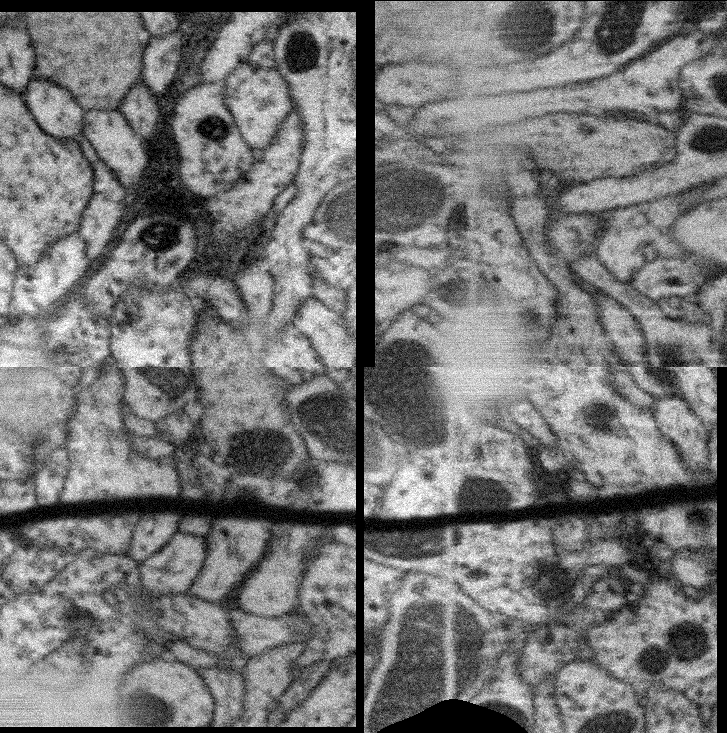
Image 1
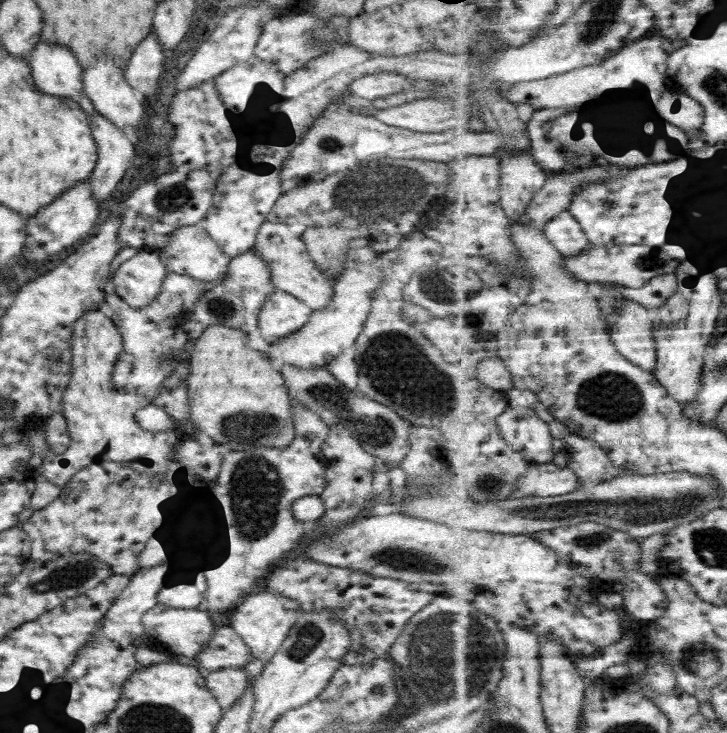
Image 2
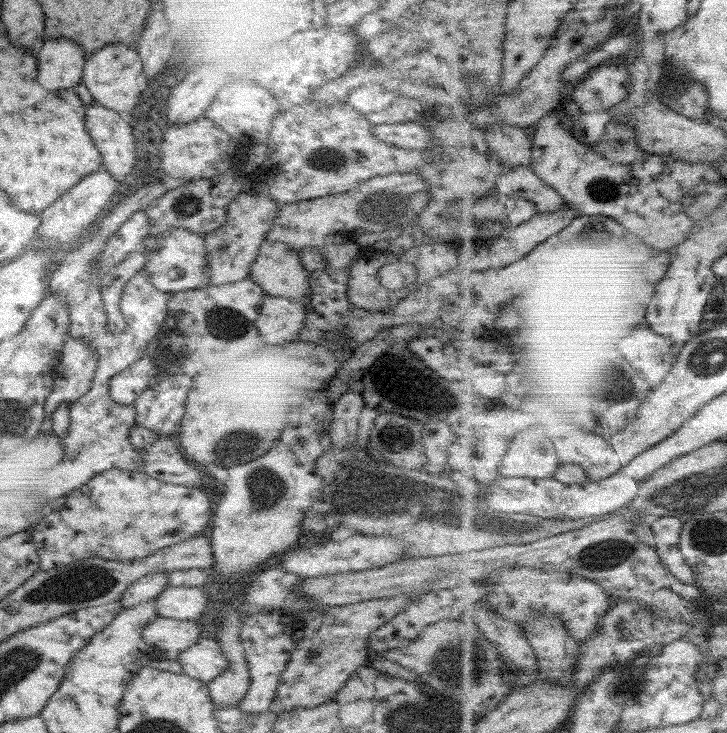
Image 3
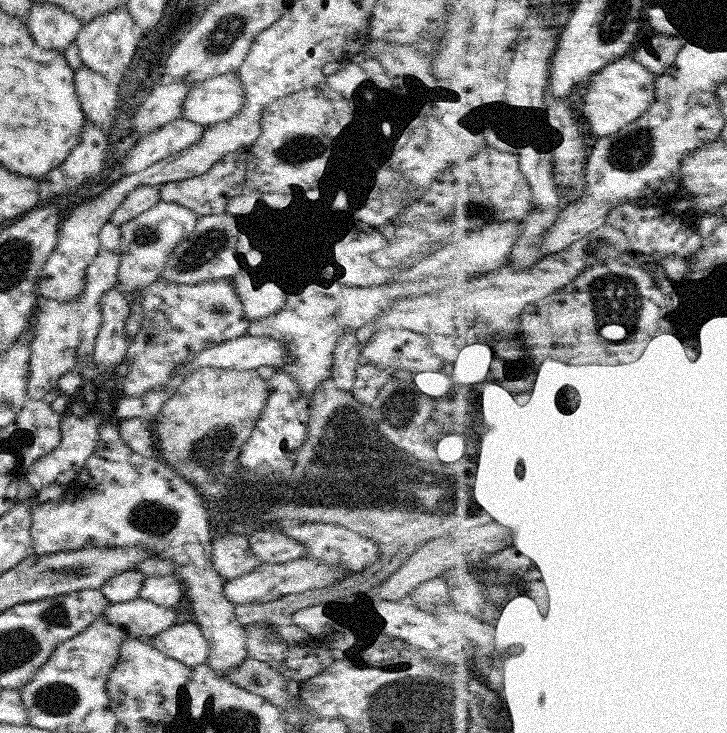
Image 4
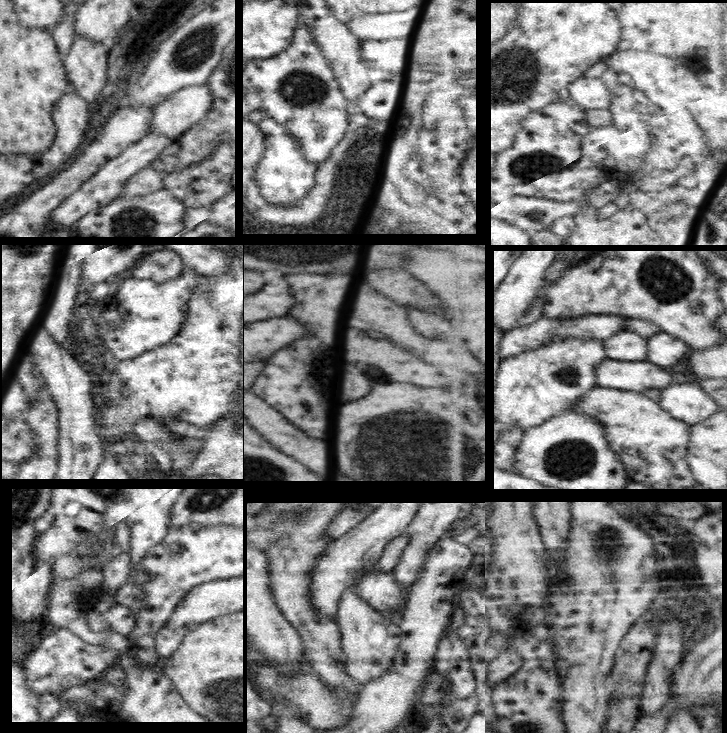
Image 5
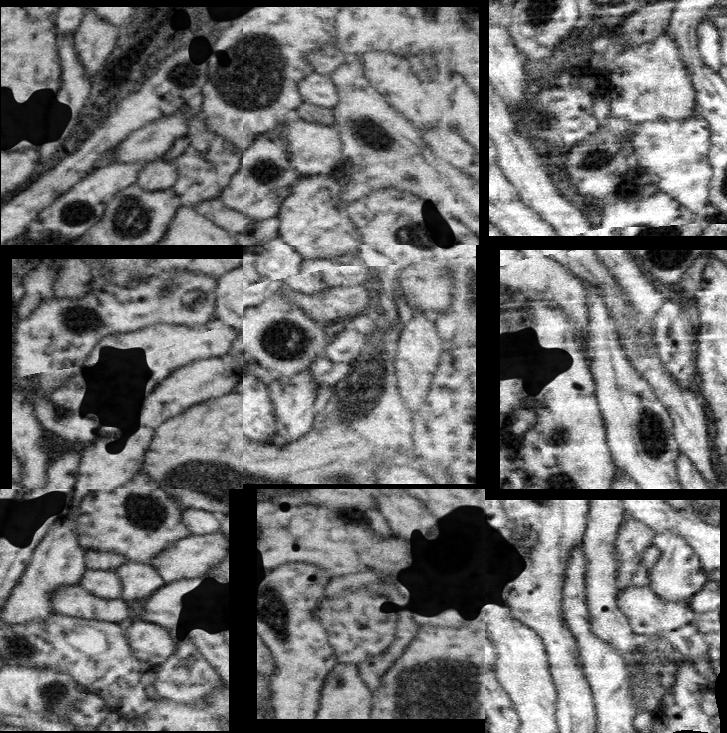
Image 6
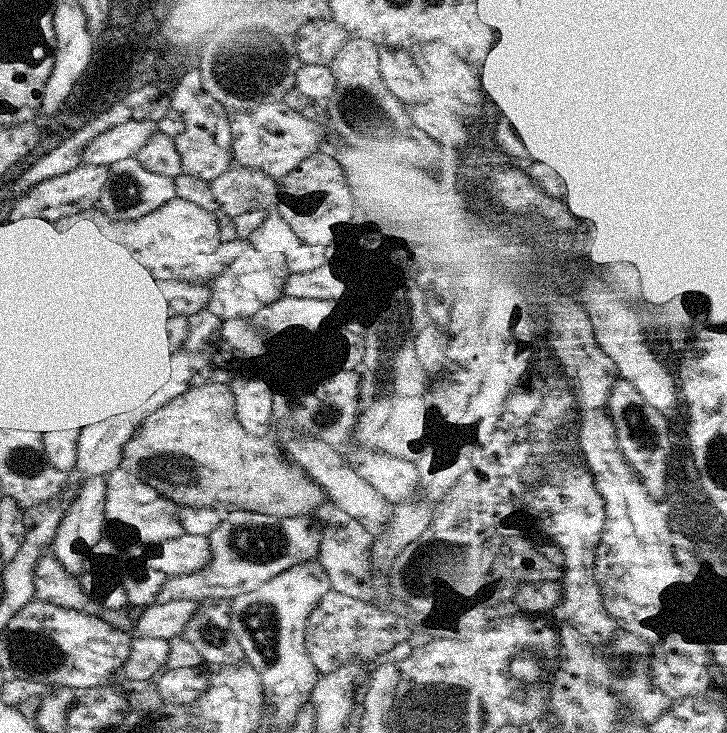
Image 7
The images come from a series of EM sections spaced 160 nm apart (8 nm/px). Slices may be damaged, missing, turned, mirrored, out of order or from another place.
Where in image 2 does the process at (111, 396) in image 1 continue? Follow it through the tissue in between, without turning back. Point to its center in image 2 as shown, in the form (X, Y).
(100, 424)

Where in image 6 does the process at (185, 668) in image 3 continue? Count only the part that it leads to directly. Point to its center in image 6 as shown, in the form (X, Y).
(149, 644)

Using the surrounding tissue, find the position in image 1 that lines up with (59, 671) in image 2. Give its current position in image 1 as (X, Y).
(49, 644)

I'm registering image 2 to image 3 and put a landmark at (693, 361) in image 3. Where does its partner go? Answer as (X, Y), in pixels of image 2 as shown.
(700, 375)

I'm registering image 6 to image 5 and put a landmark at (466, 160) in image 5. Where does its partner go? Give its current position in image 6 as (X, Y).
(504, 427)

